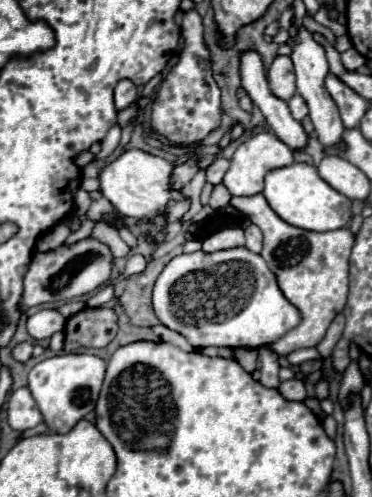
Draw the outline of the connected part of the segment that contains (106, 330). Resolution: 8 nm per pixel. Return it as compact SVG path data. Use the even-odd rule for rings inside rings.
M92 309L76 313L64 327L64 351L78 347L106 347L118 333L118 317L112 309Z

